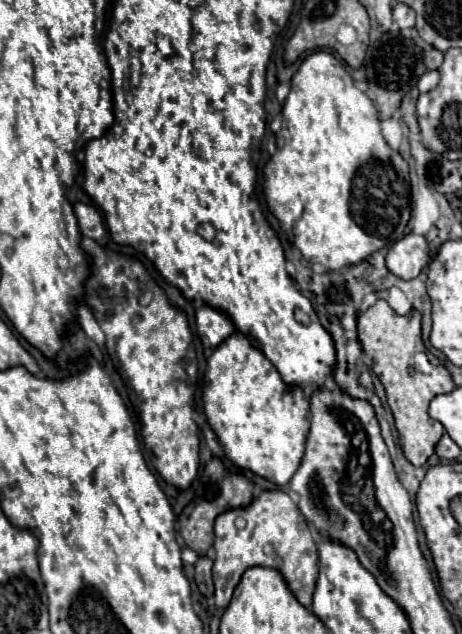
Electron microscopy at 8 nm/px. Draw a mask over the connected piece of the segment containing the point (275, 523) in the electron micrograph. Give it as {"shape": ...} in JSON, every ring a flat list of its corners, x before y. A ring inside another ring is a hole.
{"shape":[[261,490,251,504,239,510,227,510,219,514,215,520,215,564,213,564,213,580,215,580,215,604,225,608,231,600,235,586,239,584,243,572,249,566,267,566,279,570,291,592,303,606,311,606,311,596,315,590,317,574,319,574,319,554,317,542,297,510,291,496,283,490],[243,518,245,528,237,528,235,520]]}

